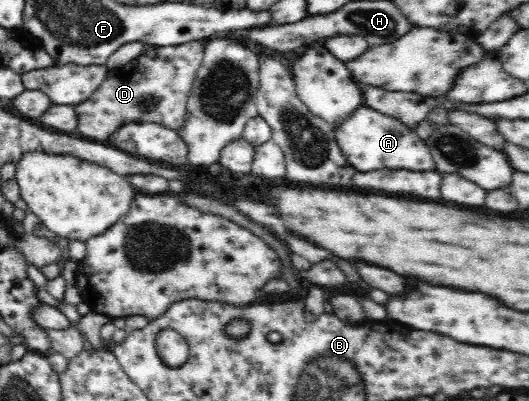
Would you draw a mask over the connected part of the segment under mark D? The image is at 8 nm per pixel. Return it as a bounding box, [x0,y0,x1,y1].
[76,41,204,141]

